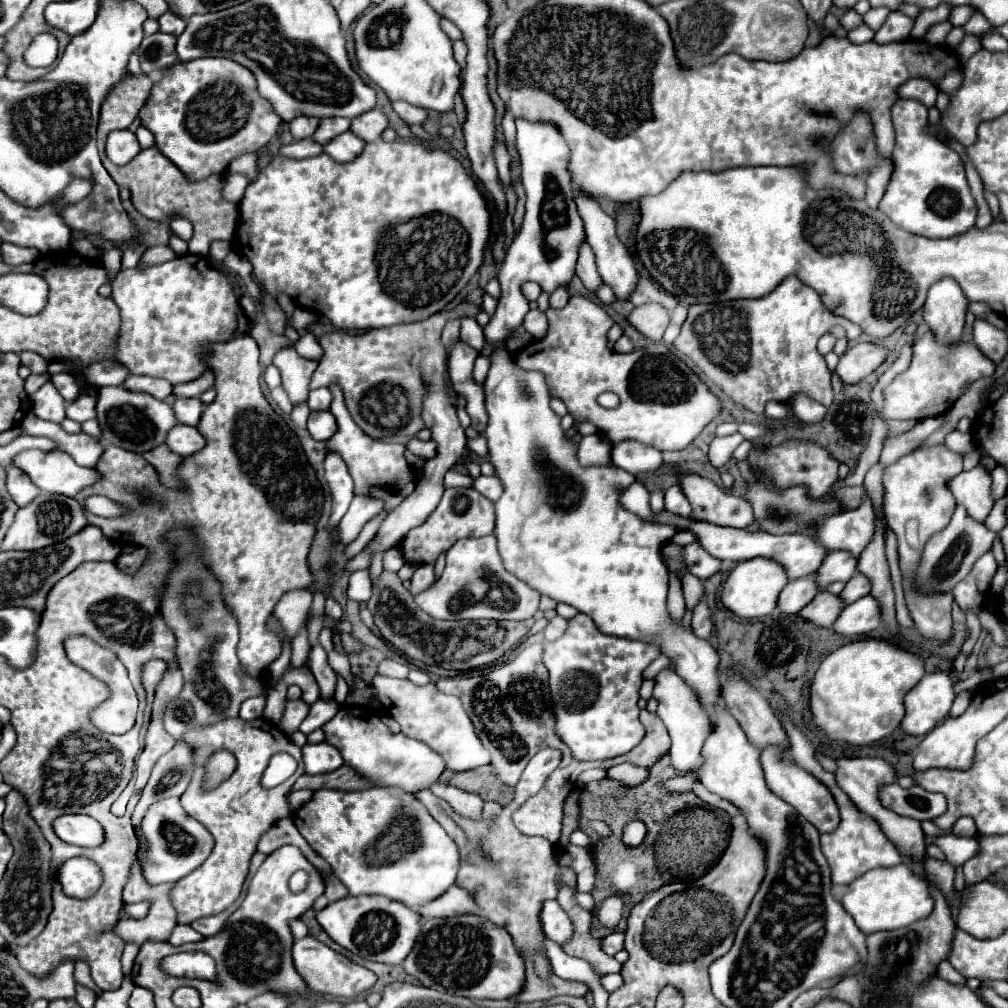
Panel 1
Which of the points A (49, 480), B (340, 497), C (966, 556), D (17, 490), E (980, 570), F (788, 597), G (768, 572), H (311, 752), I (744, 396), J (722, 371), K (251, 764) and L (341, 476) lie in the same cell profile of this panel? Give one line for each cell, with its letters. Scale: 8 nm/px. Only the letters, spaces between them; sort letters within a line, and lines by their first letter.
A
B L
C
D
E
F
G
H
I J
K

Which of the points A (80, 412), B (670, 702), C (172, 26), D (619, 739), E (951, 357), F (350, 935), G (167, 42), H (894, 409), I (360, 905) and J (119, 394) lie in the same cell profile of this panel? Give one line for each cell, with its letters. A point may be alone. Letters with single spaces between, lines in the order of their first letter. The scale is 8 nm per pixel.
A
B
C
D
E H
F I
G
J

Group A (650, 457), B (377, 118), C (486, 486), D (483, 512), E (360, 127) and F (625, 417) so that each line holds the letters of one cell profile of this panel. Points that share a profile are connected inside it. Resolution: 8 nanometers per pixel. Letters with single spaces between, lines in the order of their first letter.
A
B E
C
D
F

